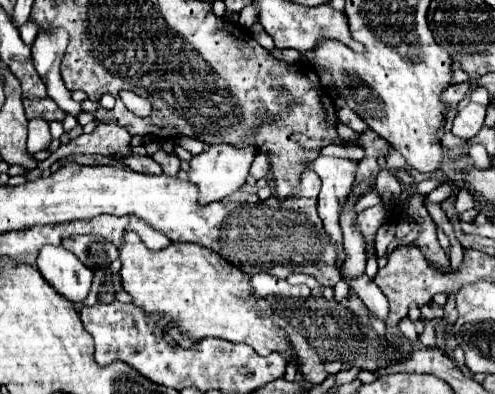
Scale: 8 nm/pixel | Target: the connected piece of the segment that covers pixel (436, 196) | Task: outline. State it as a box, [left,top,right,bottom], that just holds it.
[424,184,452,204]

